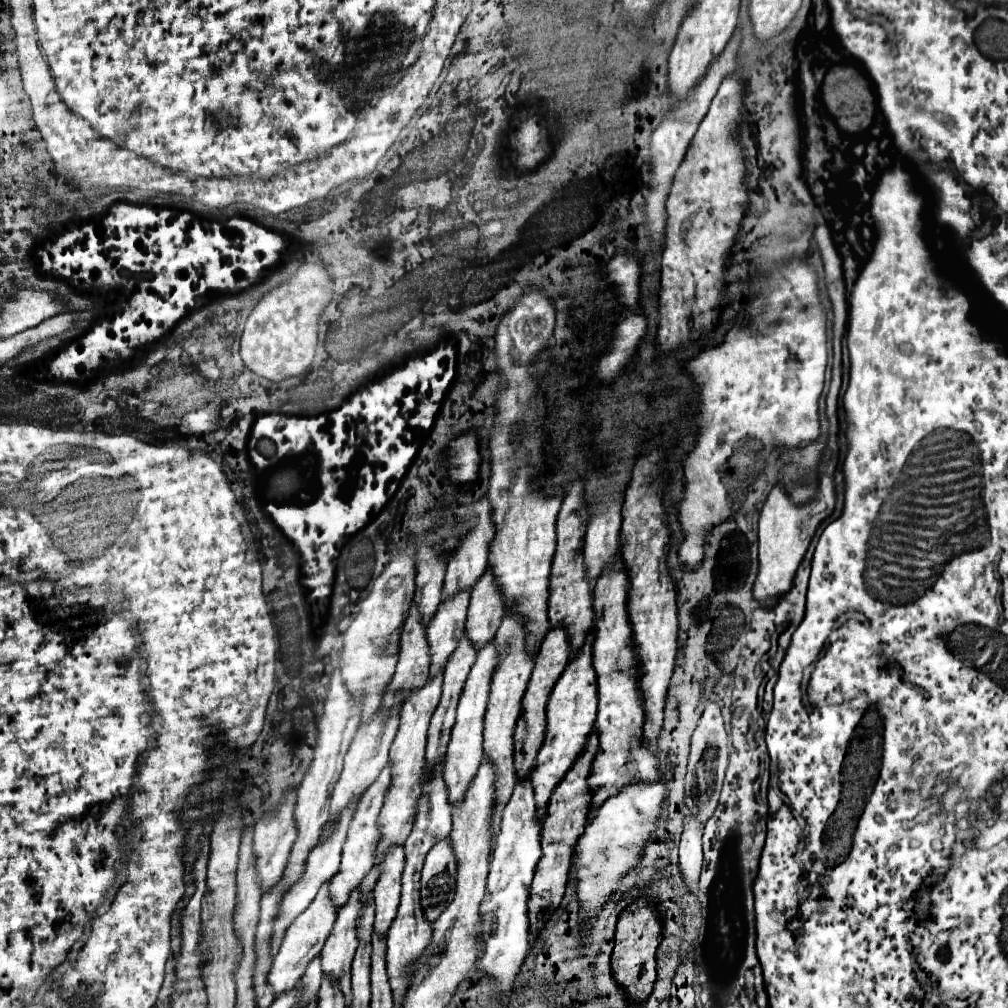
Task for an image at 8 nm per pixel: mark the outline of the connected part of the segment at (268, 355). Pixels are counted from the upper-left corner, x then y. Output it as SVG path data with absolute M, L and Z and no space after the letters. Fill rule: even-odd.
M302 262L296 274L264 294L252 308L240 336L240 356L244 366L272 382L282 382L308 372L316 356L320 316L334 296L334 278L328 268L322 262Z

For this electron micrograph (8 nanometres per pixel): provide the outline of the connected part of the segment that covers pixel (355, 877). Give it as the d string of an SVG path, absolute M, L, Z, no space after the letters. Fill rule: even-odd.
M386 764L382 768L380 776L376 778L376 782L364 792L364 796L360 800L360 806L356 810L356 818L352 820L352 830L348 830L348 842L344 844L344 850L342 850L340 870L330 880L330 894L332 894L332 900L336 902L336 906L344 904L344 898L348 898L348 890L352 890L352 886L358 886L374 866L374 858L376 858L376 850L378 850L378 842L380 842L378 816L380 816L380 810L384 806L384 796L390 786L392 786L392 766Z

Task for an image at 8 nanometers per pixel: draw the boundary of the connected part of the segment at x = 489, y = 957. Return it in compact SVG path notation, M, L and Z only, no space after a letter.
M532 772L518 780L514 786L514 792L510 800L506 802L502 810L502 824L500 832L494 840L494 852L490 862L490 874L488 874L488 898L484 900L484 906L480 906L482 916L482 938L486 940L486 952L478 960L478 970L482 974L494 976L500 984L500 996L502 1000L508 998L516 974L520 970L522 960L526 958L526 952L530 948L528 936L530 936L530 922L528 922L528 898L530 898L530 884L534 876L534 868L542 856L542 824L544 818L538 816L538 806L534 800L534 788L532 788Z

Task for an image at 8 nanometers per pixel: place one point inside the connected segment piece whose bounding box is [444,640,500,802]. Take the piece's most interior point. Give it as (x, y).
(464, 752)

